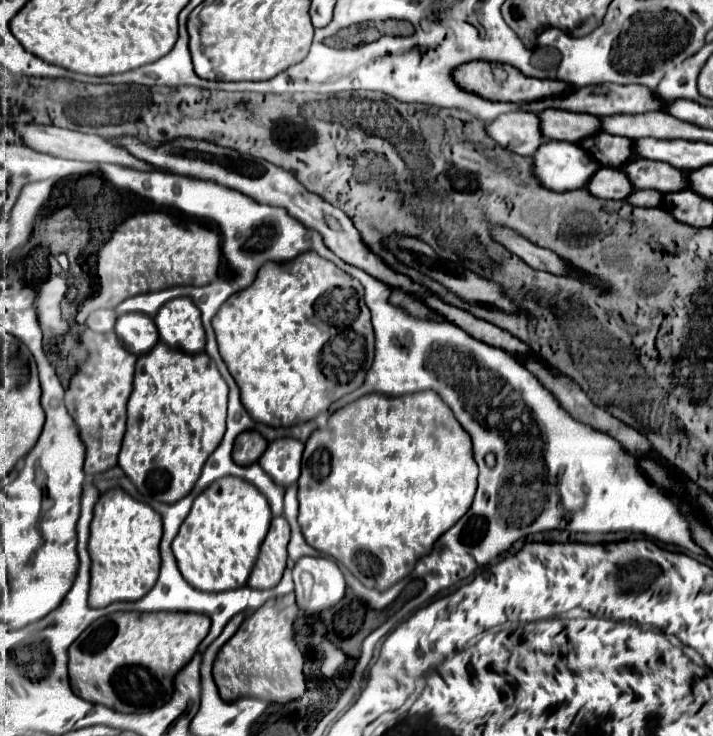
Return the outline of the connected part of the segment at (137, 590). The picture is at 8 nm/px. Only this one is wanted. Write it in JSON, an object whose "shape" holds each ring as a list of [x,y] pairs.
{"shape":[[[123,488],[107,490],[99,496],[89,536],[89,556],[91,556],[91,588],[89,606],[103,608],[117,600],[139,600],[155,584],[159,574],[159,540],[163,534],[161,516],[147,506],[131,498]]]}

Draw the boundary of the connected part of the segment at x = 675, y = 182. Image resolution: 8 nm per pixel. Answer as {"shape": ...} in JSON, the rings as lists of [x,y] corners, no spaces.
{"shape":[[[637,158],[637,160],[631,160],[629,164],[625,164],[621,170],[629,176],[631,184],[637,190],[651,188],[651,190],[657,190],[661,194],[689,190],[687,172],[673,168],[671,164],[665,164],[665,162]]]}

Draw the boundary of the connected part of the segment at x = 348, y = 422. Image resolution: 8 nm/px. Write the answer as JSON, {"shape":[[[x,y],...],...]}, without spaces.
{"shape":[[[425,390],[399,398],[365,394],[335,410],[327,426],[317,428],[305,442],[299,476],[299,526],[309,546],[341,562],[363,586],[383,592],[403,580],[415,562],[431,552],[435,540],[469,510],[478,474],[471,436],[437,392]]]}

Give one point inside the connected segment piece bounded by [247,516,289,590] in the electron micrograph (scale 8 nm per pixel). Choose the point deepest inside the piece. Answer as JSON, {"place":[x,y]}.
{"place":[273,556]}

